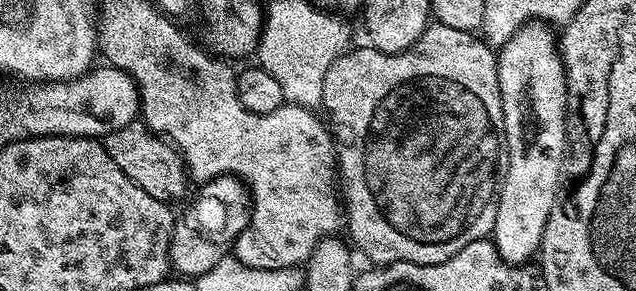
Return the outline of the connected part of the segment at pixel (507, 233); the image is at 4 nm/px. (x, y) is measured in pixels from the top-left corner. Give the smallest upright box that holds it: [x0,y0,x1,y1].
[491,21,568,265]

